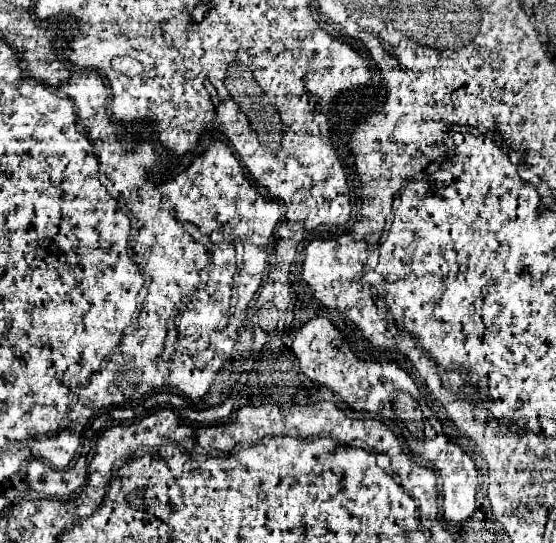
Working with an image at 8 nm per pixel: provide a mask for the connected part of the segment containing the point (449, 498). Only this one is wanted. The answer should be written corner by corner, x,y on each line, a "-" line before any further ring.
433,428
425,430
425,440
423,442
415,442
409,432
403,432
413,448
413,452
421,452
423,458
427,458
427,462
433,466
433,470
441,476
443,480
443,520
451,526
459,526
467,520
471,520
471,516
475,514
475,492
477,492
477,468
471,460
471,456
467,456
457,444
449,442
445,436
437,434

